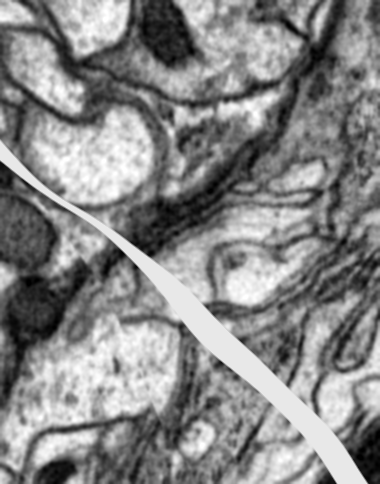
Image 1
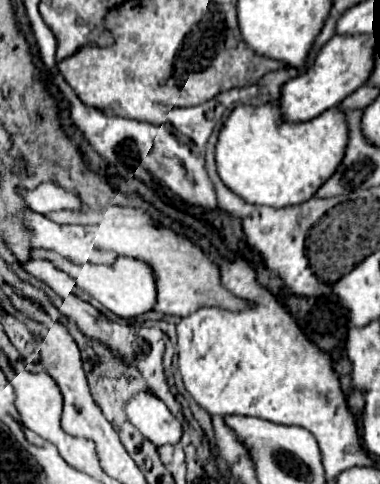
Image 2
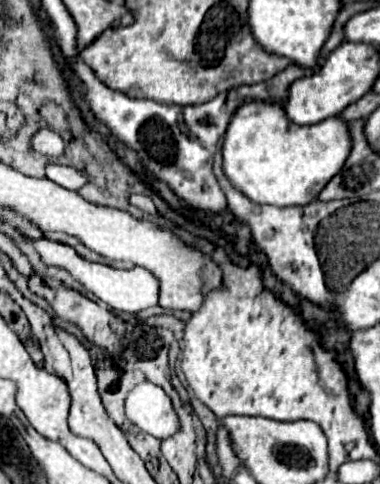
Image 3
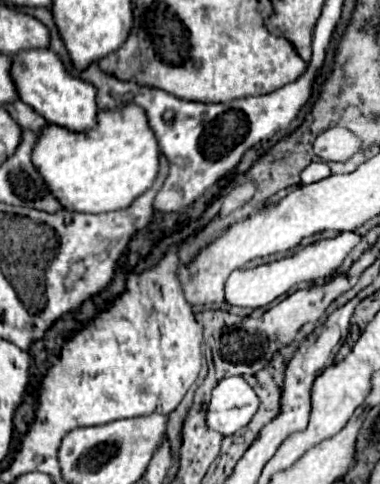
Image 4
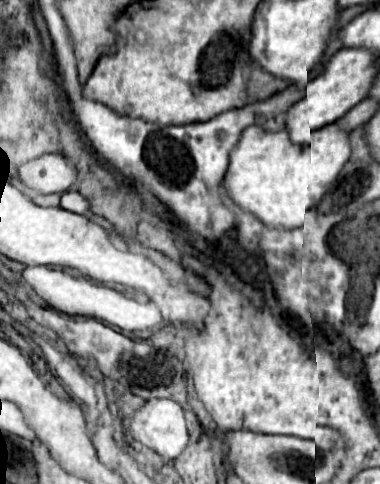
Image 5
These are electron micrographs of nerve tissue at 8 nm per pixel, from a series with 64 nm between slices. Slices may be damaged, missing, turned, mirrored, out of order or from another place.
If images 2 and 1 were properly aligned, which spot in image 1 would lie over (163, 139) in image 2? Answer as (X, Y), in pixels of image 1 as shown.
(211, 138)

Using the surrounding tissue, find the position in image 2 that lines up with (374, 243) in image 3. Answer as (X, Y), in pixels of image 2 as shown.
(363, 245)

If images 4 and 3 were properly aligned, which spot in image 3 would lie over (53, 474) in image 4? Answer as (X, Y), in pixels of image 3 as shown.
(327, 465)

